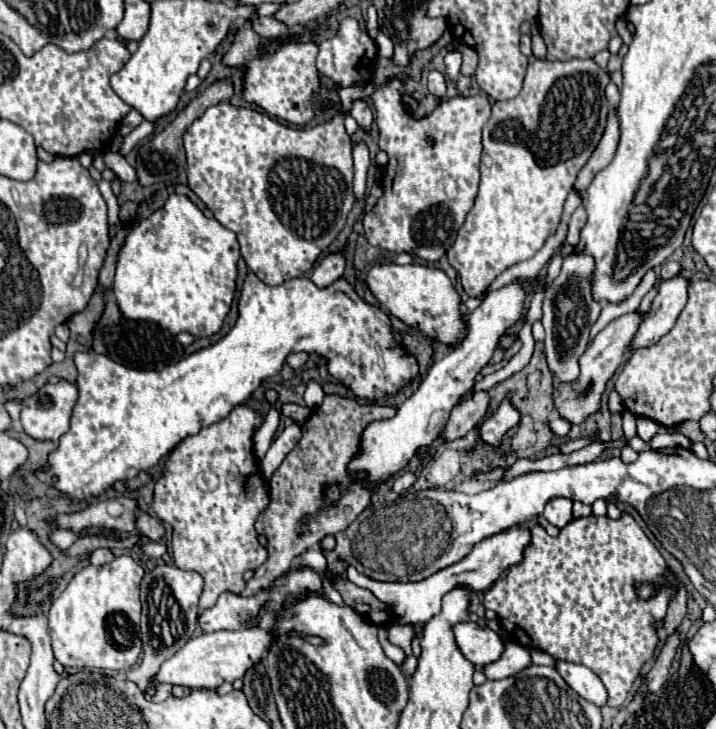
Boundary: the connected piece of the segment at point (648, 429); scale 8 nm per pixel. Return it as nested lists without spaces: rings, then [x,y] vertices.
[[[638,417],[638,437],[642,437],[644,441],[648,441],[656,433],[664,433],[664,431],[666,429],[662,425],[658,425],[656,421],[650,421],[648,417]]]

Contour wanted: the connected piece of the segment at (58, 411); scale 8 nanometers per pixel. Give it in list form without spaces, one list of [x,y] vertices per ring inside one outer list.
[[[60,381],[56,385],[46,383],[36,395],[28,397],[22,403],[20,421],[22,421],[24,433],[28,433],[30,437],[34,437],[38,441],[54,441],[56,443],[66,433],[66,429],[70,427],[70,413],[72,413],[76,399],[78,399],[76,385],[72,385],[68,381]]]

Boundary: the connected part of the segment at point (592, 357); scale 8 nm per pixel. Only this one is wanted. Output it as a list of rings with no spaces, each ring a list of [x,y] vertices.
[[[628,313],[622,315],[614,321],[610,321],[586,347],[586,351],[582,353],[582,357],[578,359],[580,365],[580,375],[578,381],[566,383],[566,385],[554,385],[554,407],[558,411],[558,415],[562,419],[566,419],[572,425],[580,425],[584,423],[588,417],[592,417],[594,413],[600,411],[602,405],[602,393],[606,389],[608,379],[614,375],[614,371],[618,369],[624,351],[628,349],[630,339],[634,337],[634,333],[638,331],[638,325],[642,321],[640,313]]]

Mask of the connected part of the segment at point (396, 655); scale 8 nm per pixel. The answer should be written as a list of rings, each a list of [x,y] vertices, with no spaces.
[[[380,627],[380,643],[382,643],[382,647],[384,647],[384,653],[386,653],[396,665],[402,667],[402,661],[406,659],[406,653],[402,653],[402,649],[398,649],[396,645],[392,645],[392,643],[386,639],[386,629],[384,629],[384,627]]]

